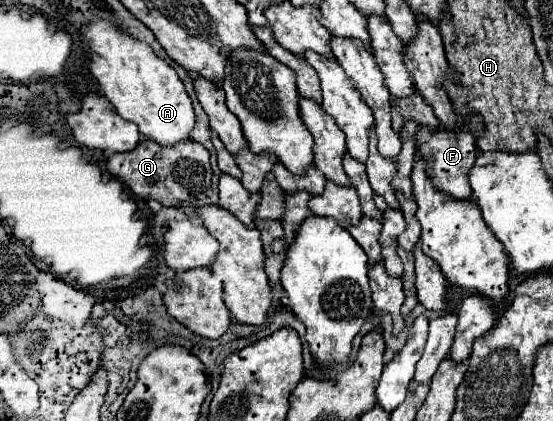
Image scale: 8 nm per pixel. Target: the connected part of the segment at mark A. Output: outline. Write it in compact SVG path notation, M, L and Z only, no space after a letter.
M97 20L81 30L83 44L87 48L87 64L91 74L101 84L105 96L115 110L129 122L139 126L139 132L161 146L179 144L179 140L191 140L189 134L195 128L195 112L191 98L181 84L177 72L155 52L135 38L119 32L113 24Z

